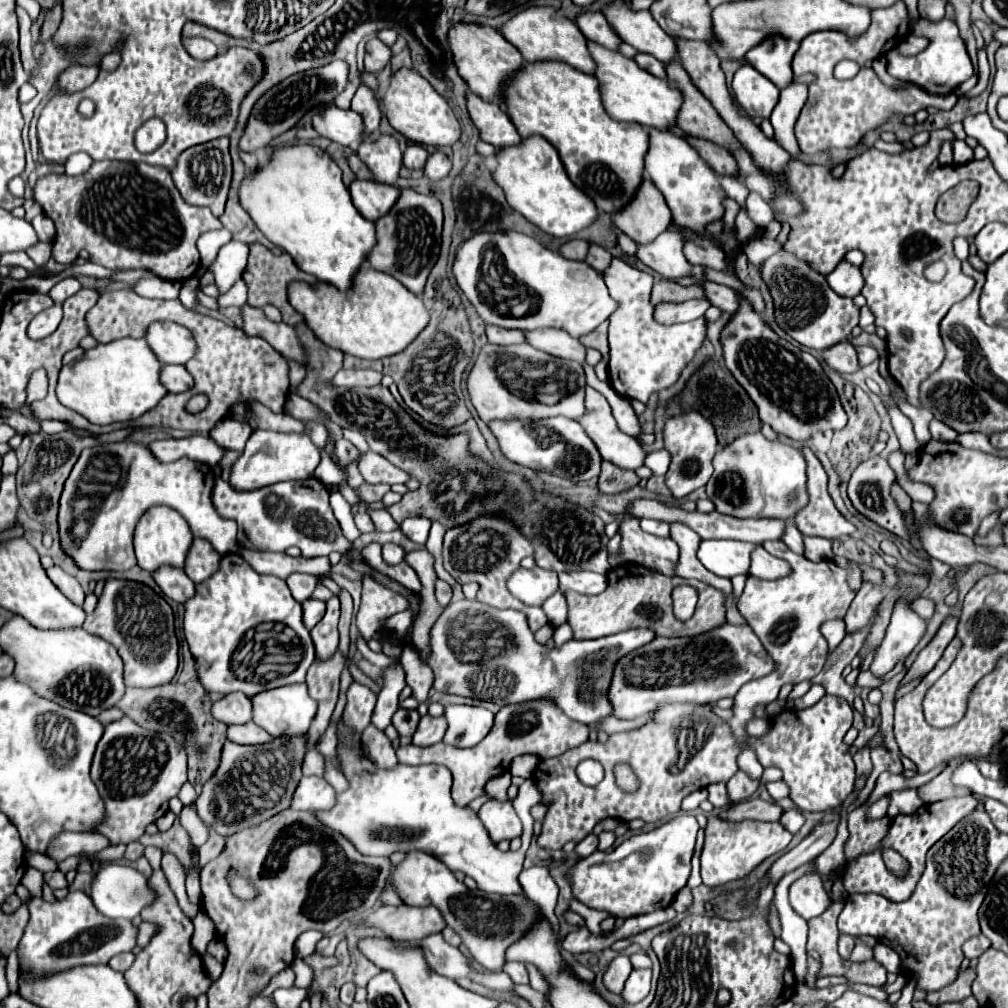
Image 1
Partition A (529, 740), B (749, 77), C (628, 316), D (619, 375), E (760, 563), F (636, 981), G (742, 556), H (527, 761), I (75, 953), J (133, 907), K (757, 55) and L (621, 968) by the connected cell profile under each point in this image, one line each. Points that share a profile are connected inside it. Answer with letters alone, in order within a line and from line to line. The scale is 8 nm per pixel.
A
B
C D
E
F
G
H
I
J
K
L

